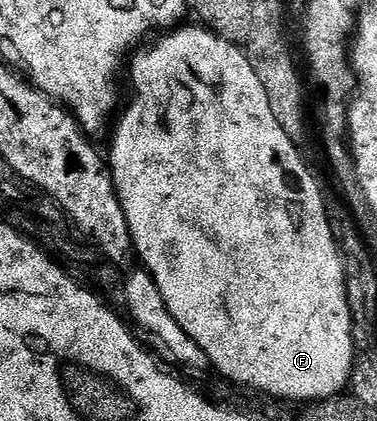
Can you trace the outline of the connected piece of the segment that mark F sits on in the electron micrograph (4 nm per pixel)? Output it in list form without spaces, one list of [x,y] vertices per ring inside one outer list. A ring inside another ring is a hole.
[[[189,25],[163,32],[155,45],[147,49],[139,48],[128,61],[130,106],[123,111],[122,121],[113,122],[114,138],[110,141],[108,168],[120,207],[124,207],[124,219],[128,219],[133,252],[143,261],[139,262],[146,272],[156,279],[156,287],[160,287],[160,295],[164,295],[164,303],[168,303],[172,319],[176,319],[176,323],[180,323],[180,327],[184,327],[184,331],[188,331],[188,335],[200,343],[211,366],[215,370],[218,368],[228,380],[247,385],[247,390],[265,393],[267,398],[289,402],[323,401],[337,397],[350,384],[356,354],[356,324],[346,297],[345,263],[329,226],[328,206],[322,198],[322,189],[310,174],[309,167],[302,162],[298,154],[299,146],[286,134],[284,127],[276,123],[264,83],[260,83],[256,71],[252,71],[252,63],[245,52],[235,42],[225,41],[205,27]]]

